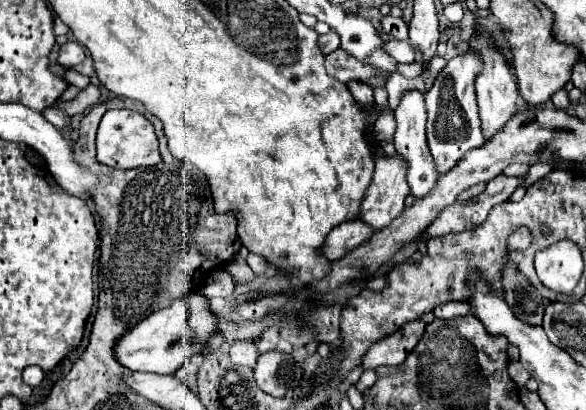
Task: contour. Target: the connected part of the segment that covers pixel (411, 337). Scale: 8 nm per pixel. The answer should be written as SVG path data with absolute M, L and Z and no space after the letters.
M412 320L410 324L404 324L398 332L378 340L378 344L374 344L370 352L364 356L364 368L402 364L422 338L424 328L424 320Z

